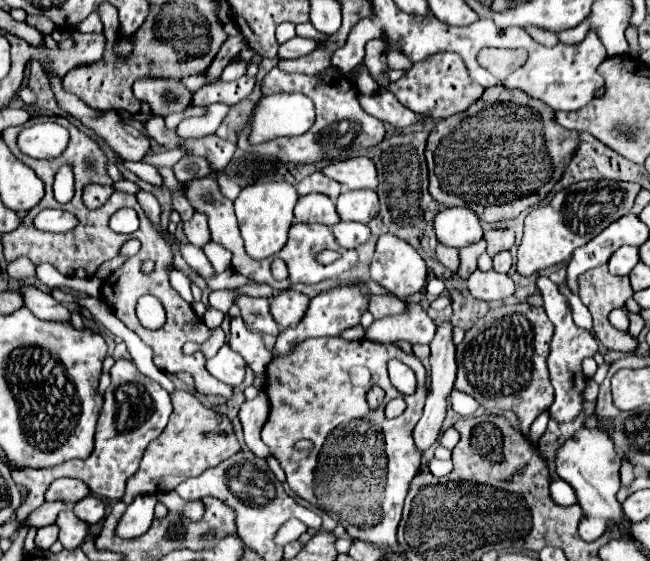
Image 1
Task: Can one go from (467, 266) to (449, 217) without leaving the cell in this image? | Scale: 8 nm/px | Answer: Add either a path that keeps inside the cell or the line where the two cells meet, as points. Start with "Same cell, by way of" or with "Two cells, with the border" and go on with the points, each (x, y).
Two cells, with the border (459, 249), (465, 248), (466, 246), (471, 246), (472, 244), (479, 242), (483, 237)

